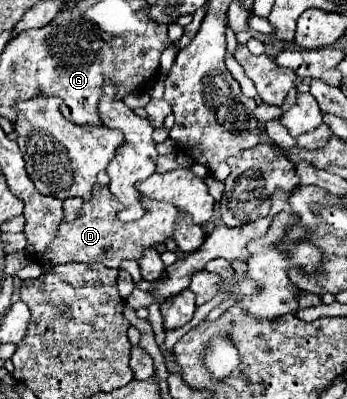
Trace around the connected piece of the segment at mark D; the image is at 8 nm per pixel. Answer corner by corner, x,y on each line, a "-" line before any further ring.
95,185
93,187
93,201
85,203
81,199
65,199
65,219
61,223
61,229
49,245
49,253
45,253
41,265
45,271
45,265
61,265
69,261
77,263
101,263
105,267
117,269
123,259
141,259
143,251
149,247
157,247
161,243
167,243
167,239
175,237
175,225
179,221
181,211
175,209
169,203
149,201
145,197
145,205
149,205
149,213
145,217
125,225
117,219
117,199
109,199
109,189

